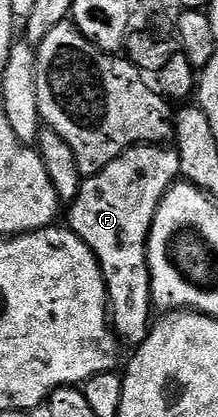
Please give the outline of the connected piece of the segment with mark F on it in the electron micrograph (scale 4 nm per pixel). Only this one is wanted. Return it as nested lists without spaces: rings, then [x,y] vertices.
[[[141,145],[129,147],[110,165],[96,175],[89,175],[81,182],[78,197],[67,208],[67,226],[94,252],[104,274],[108,290],[110,322],[117,339],[125,348],[135,349],[146,341],[154,319],[152,305],[152,278],[148,268],[148,238],[158,213],[158,205],[172,184],[181,178],[180,153],[168,145]]]

